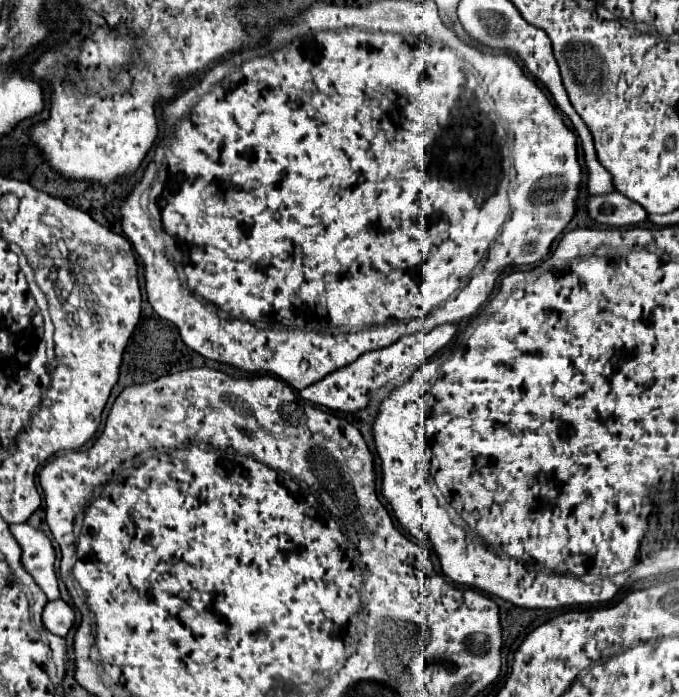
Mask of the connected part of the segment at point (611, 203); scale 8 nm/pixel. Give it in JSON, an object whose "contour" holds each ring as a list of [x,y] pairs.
{"contour":[[[609,192],[601,196],[587,198],[587,214],[597,220],[599,224],[623,228],[623,226],[637,226],[647,220],[647,212],[627,196],[619,192]]]}

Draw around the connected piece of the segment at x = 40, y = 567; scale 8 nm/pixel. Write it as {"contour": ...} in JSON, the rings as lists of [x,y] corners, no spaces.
{"contour":[[[13,524],[9,530],[17,540],[17,544],[21,546],[23,568],[33,576],[33,580],[49,600],[59,598],[59,588],[57,588],[57,578],[53,568],[55,550],[49,538],[29,524]]]}

